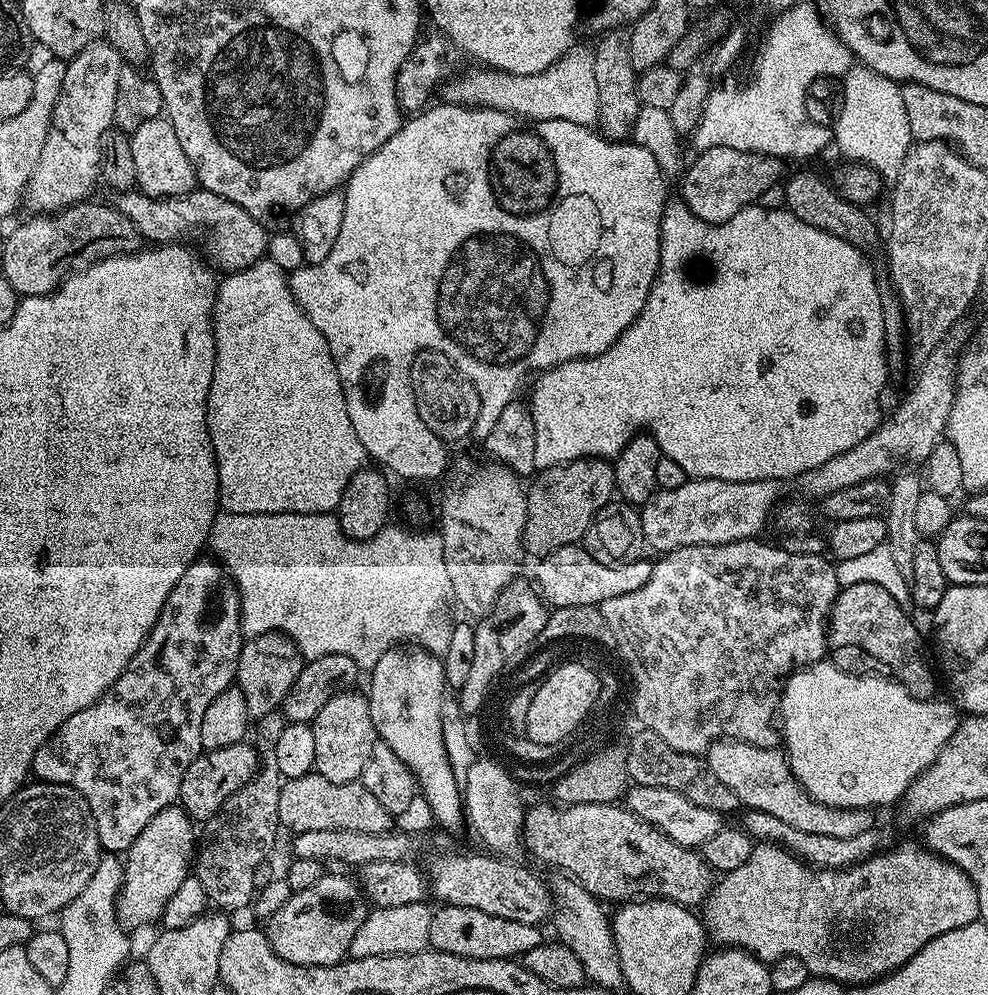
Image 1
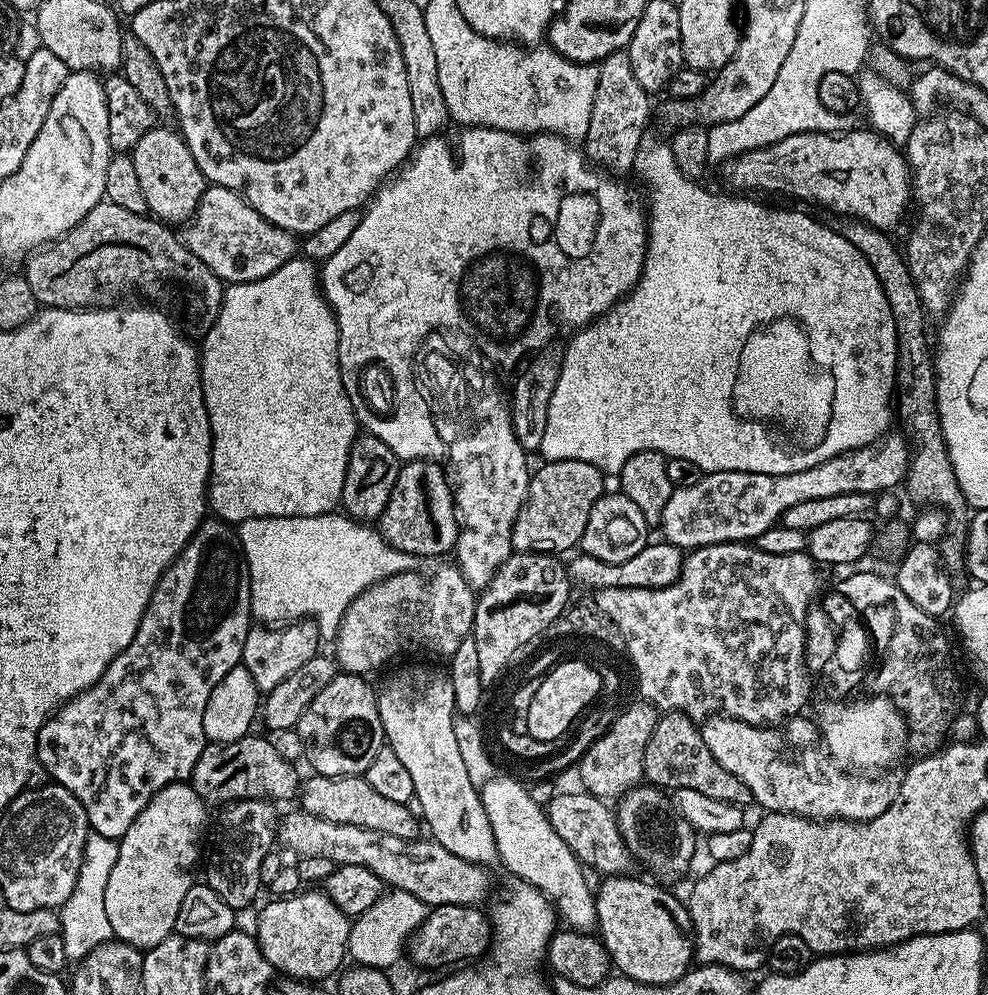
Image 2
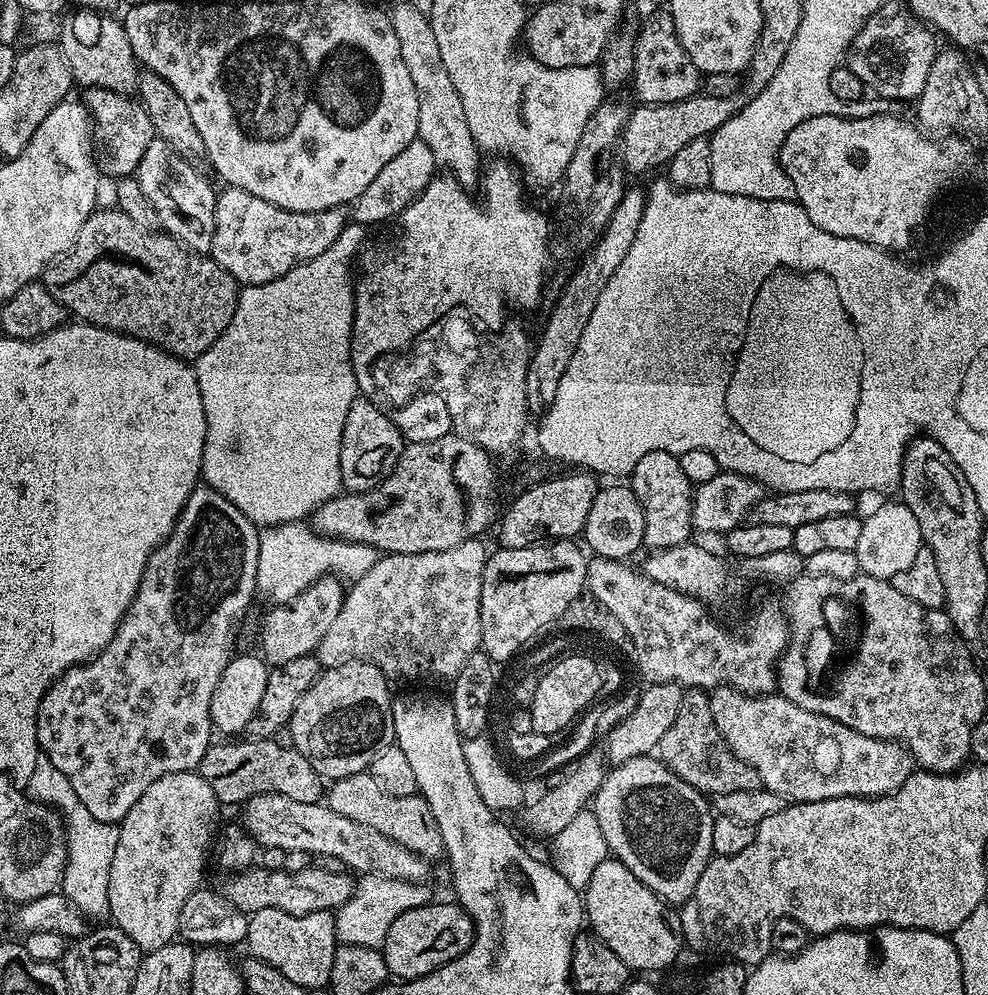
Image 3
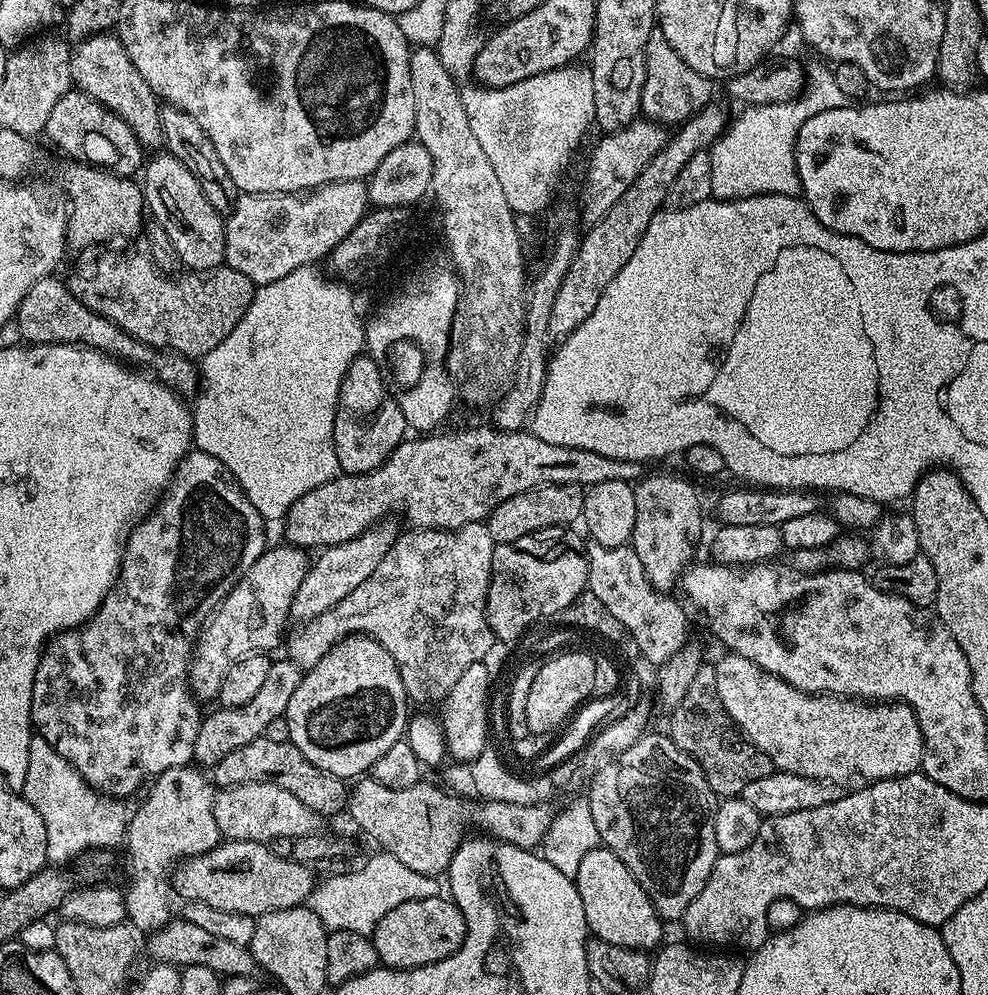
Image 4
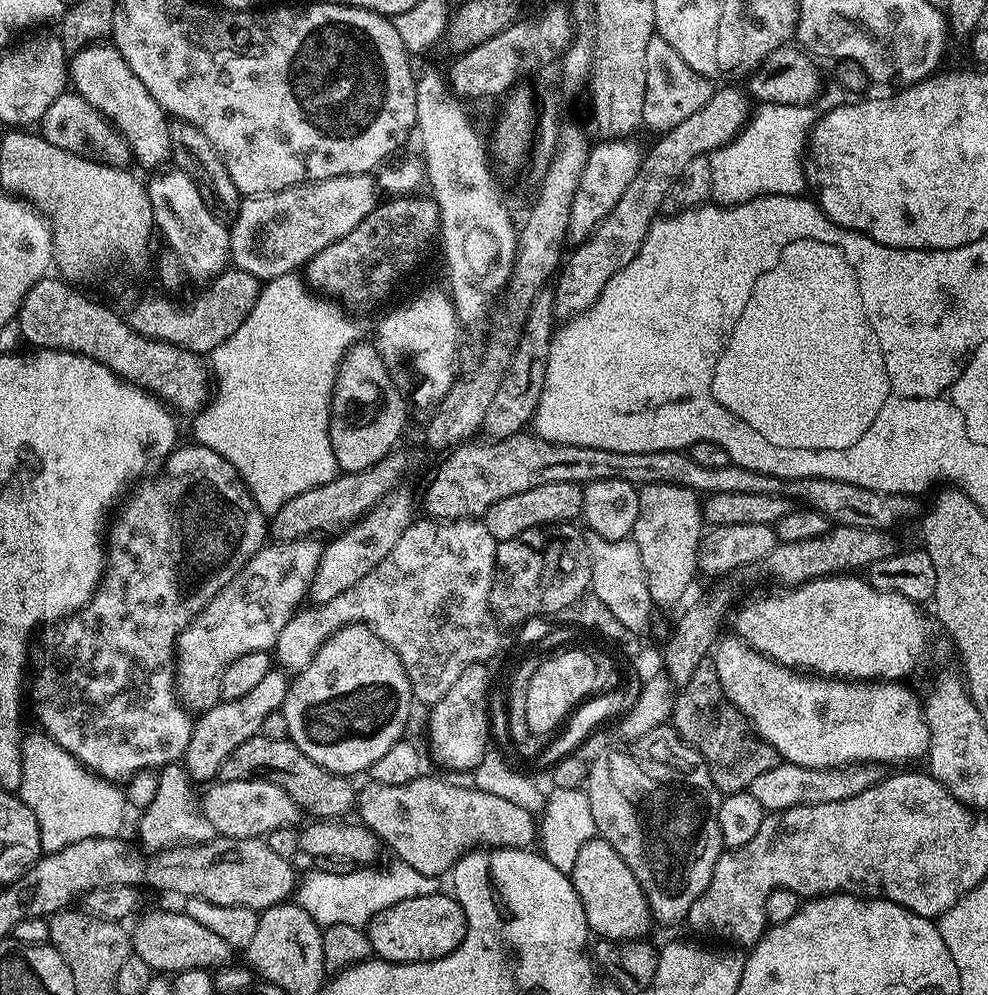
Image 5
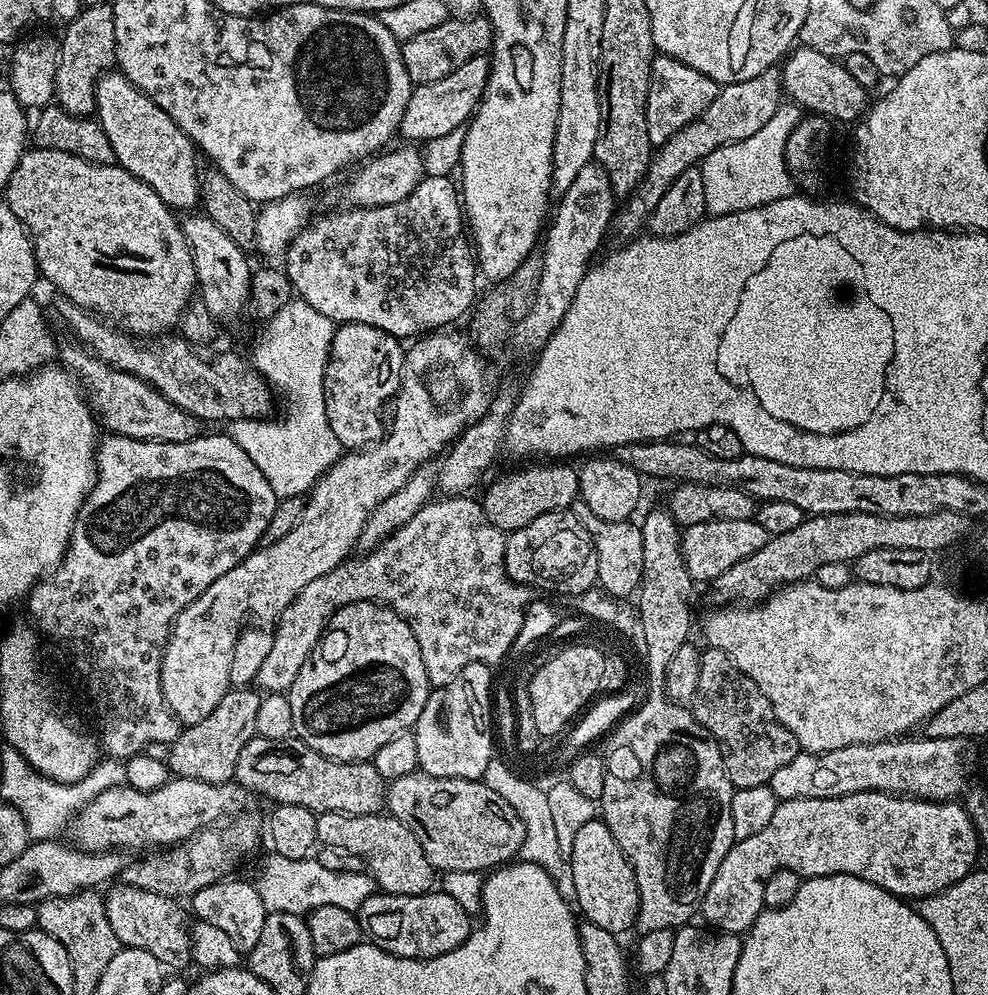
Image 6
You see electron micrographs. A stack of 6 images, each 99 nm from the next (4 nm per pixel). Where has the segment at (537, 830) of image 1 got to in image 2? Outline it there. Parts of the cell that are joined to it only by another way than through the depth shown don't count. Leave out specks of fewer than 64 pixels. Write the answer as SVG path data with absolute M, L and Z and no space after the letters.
M557 791L551 802L547 804L546 811L550 826L554 828L558 838L562 838L562 842L566 842L566 846L570 846L570 850L581 864L587 866L591 871L603 874L605 877L627 873L630 853L609 805L586 791L575 791Z

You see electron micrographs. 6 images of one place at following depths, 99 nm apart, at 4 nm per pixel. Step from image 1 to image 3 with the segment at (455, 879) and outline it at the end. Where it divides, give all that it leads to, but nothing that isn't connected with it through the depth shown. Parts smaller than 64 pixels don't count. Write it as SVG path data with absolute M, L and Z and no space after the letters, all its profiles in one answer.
M267 792L245 800L242 811L243 831L247 832L257 845L279 846L287 852L302 850L312 858L330 854L330 858L338 858L344 863L345 869L353 873L375 874L409 882L424 882L429 879L427 876L430 864L424 857L416 856L404 846L398 846L398 842L386 838L386 834L378 834L378 830L362 826L362 822L354 822L354 818L334 814L334 810L330 810L327 803L294 802L294 798Z

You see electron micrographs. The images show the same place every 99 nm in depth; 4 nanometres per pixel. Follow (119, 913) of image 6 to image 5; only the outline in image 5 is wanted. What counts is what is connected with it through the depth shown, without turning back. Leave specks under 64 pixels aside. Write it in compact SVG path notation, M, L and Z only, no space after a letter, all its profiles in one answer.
M183 910L146 913L137 922L136 929L134 927L131 929L130 939L135 956L142 958L156 974L175 974L195 968L212 970L229 961L228 944L222 942L218 934L206 930L206 926L194 922L194 918L187 916Z

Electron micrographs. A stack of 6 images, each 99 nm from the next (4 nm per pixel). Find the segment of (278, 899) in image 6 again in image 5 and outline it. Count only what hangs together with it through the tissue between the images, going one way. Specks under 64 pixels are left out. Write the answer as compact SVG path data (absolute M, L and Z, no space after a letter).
M396 862L393 865L392 872L375 872L375 867L357 866L354 874L330 874L319 870L305 876L303 873L294 889L295 903L318 925L364 926L374 914L386 910L386 906L394 906L406 898L431 896L437 891L437 877L422 874L408 864Z

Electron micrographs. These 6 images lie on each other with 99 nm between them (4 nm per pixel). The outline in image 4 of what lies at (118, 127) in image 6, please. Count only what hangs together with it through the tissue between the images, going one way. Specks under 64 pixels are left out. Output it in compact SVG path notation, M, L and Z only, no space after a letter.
M99 32L97 36L87 36L72 48L72 82L79 91L118 114L118 118L122 118L122 122L134 130L145 149L152 150L155 144L161 143L161 101L154 90L146 86L146 78L138 74L134 62L130 62L130 54L126 54L122 42L115 34Z

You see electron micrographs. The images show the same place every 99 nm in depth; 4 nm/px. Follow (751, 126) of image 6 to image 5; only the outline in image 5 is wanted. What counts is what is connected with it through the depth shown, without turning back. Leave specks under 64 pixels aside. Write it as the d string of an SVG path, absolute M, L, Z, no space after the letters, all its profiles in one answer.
M717 87L702 110L690 114L686 122L678 122L678 126L657 139L660 141L649 152L647 149L643 153L638 174L634 174L630 186L626 186L622 198L618 198L618 206L614 206L612 213L593 230L588 240L571 249L572 257L570 252L563 261L554 280L557 317L571 318L585 312L598 298L598 294L602 294L606 282L610 282L610 278L614 278L622 266L634 262L638 250L642 250L642 242L646 242L646 234L650 234L650 226L661 215L660 207L666 194L682 170L686 170L690 158L717 152L735 136L739 136L750 119L748 100L750 96L747 91Z

